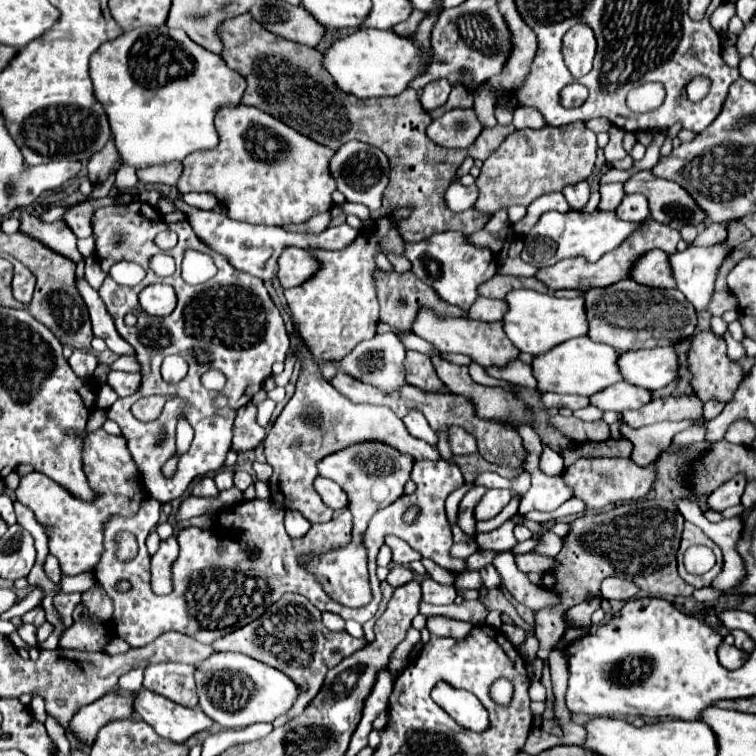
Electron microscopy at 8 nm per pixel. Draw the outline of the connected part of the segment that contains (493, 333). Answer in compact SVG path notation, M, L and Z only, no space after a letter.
M421 308L417 314L417 320L413 324L413 332L427 342L431 342L439 352L445 354L465 354L469 356L475 364L489 368L503 368L505 364L517 360L519 352L513 346L513 342L505 336L503 324L499 322L483 322L483 320L471 320L471 318L441 318L429 308Z

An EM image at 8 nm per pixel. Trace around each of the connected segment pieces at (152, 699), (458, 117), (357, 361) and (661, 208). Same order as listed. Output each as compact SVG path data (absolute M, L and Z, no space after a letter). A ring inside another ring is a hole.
M141 688L135 698L135 712L143 718L161 738L185 742L193 734L211 728L215 722L201 712L201 708L185 708L159 694Z
M451 110L443 118L433 120L427 128L427 136L443 148L469 148L481 128L473 110Z
M385 332L385 334L375 334L371 340L359 342L345 358L339 360L339 368L343 368L345 374L355 378L357 382L377 386L383 394L391 394L407 384L403 360L405 360L405 348L401 340L393 336L393 332Z
M643 170L633 174L625 182L625 192L641 192L649 200L651 216L661 222L669 224L675 230L681 230L683 226L701 226L705 228L709 224L709 218L701 208L697 208L695 200L673 180L657 178L651 170Z

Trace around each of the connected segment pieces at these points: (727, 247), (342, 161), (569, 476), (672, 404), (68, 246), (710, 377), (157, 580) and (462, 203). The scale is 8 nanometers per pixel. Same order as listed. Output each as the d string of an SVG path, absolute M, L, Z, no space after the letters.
M733 224L729 228L727 242L721 242L721 244L715 244L715 246L709 246L709 248L687 246L683 252L677 252L677 254L669 256L673 274L675 274L675 280L677 280L677 288L687 296L689 302L693 302L697 312L705 312L707 310L707 306L709 306L709 302L713 298L713 286L715 286L717 272L719 272L723 260L729 256L729 252L733 252L733 248L737 248L739 244L743 244L749 238L751 238L751 232L743 224Z
M357 140L347 142L331 158L331 172L337 180L337 190L347 198L347 202L361 202L369 210L381 208L381 196L389 184L391 168L389 168L387 156L379 148L357 142Z
M579 458L575 464L563 470L563 480L573 488L573 496L585 502L585 510L605 508L607 504L615 504L617 500L625 500L627 496L645 496L653 486L655 472L653 468L641 468L629 458Z
M691 394L691 396L665 396L655 398L649 404L641 406L639 410L627 410L625 422L631 428L641 428L647 424L655 424L661 420L701 420L703 418L703 402Z
M23 212L19 230L27 236L33 236L41 244L45 244L47 248L53 248L53 252L57 252L73 262L79 262L83 258L81 252L77 250L77 236L71 232L71 228L63 220L45 224L39 218Z
M705 330L697 336L693 336L693 346L689 350L689 368L691 368L691 374L693 374L691 386L703 402L707 402L711 398L719 398L719 400L729 402L733 398L739 382L741 382L741 376L745 376L741 366L737 366L735 362L731 362L727 358L725 340L717 338L711 330Z
M171 536L161 542L157 554L151 558L151 586L155 594L165 596L167 592L173 590L171 566L173 560L177 560L177 556L179 556L179 546L175 536Z
M459 182L451 184L447 194L445 194L445 200L447 200L447 206L451 210L463 210L463 208L471 208L477 200L477 186L471 184L471 186L463 186Z

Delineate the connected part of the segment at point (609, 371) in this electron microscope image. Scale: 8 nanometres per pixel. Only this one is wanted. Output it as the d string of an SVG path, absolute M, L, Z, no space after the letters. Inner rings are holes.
M573 338L567 340L553 350L535 356L533 360L533 374L537 378L537 388L543 392L559 392L559 394L577 394L577 396L593 396L617 382L623 382L623 376L619 372L619 354L615 348L593 342L591 338Z

